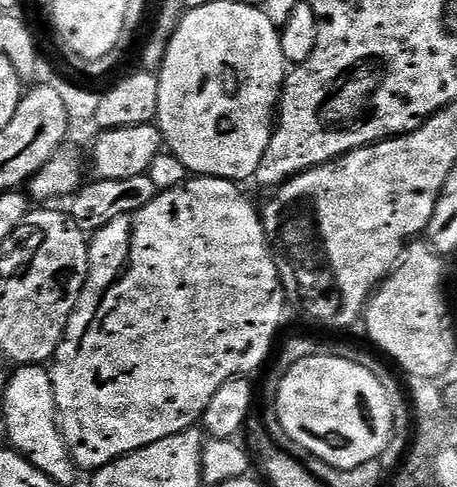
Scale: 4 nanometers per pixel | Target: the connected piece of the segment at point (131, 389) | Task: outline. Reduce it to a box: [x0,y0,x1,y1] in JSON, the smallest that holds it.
[50,176,286,471]

